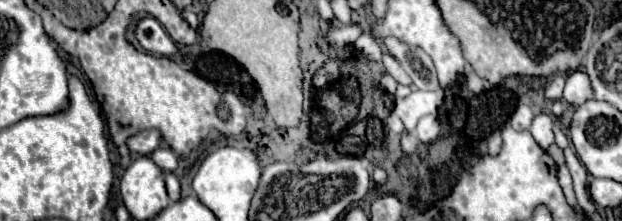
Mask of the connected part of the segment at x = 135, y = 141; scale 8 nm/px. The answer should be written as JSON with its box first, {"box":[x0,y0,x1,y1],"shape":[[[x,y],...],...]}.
{"box":[128,130,162,156],"shape":[[[144,130],[128,140],[128,148],[132,154],[140,156],[150,156],[160,144],[162,144],[162,134],[158,130]]]}

